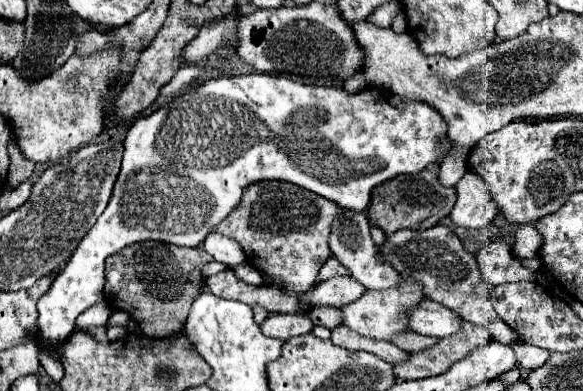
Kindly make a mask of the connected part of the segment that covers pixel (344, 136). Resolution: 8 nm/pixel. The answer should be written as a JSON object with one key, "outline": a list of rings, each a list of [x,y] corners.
{"outline":[[[259,72],[199,82],[153,114],[137,118],[127,130],[123,140],[123,166],[113,196],[95,226],[83,236],[49,292],[39,300],[39,330],[49,344],[61,344],[73,332],[77,316],[103,298],[103,268],[107,256],[141,240],[197,248],[207,234],[237,208],[243,190],[255,182],[291,182],[333,200],[341,208],[365,210],[375,186],[399,174],[417,174],[425,170],[429,162],[439,162],[439,142],[445,136],[447,124],[433,106],[417,100],[401,100],[397,94],[379,88],[363,88],[357,94],[347,94],[343,88],[307,86],[285,76]]]}

